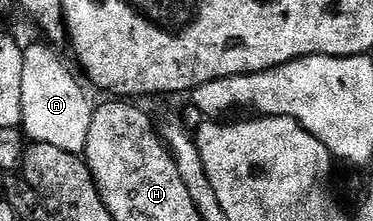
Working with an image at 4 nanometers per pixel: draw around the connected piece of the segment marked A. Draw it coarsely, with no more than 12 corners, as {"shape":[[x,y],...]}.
{"shape":[[49,44],[23,48],[20,127],[83,154],[92,123]]}

